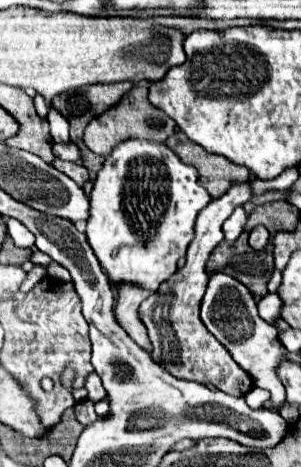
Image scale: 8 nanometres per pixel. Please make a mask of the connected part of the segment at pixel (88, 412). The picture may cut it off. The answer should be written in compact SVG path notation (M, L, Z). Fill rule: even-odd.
M73 406L75 408L75 418L83 424L83 426L87 426L87 424L91 424L91 422L95 422L99 416L97 416L97 412L93 410L93 406Z

